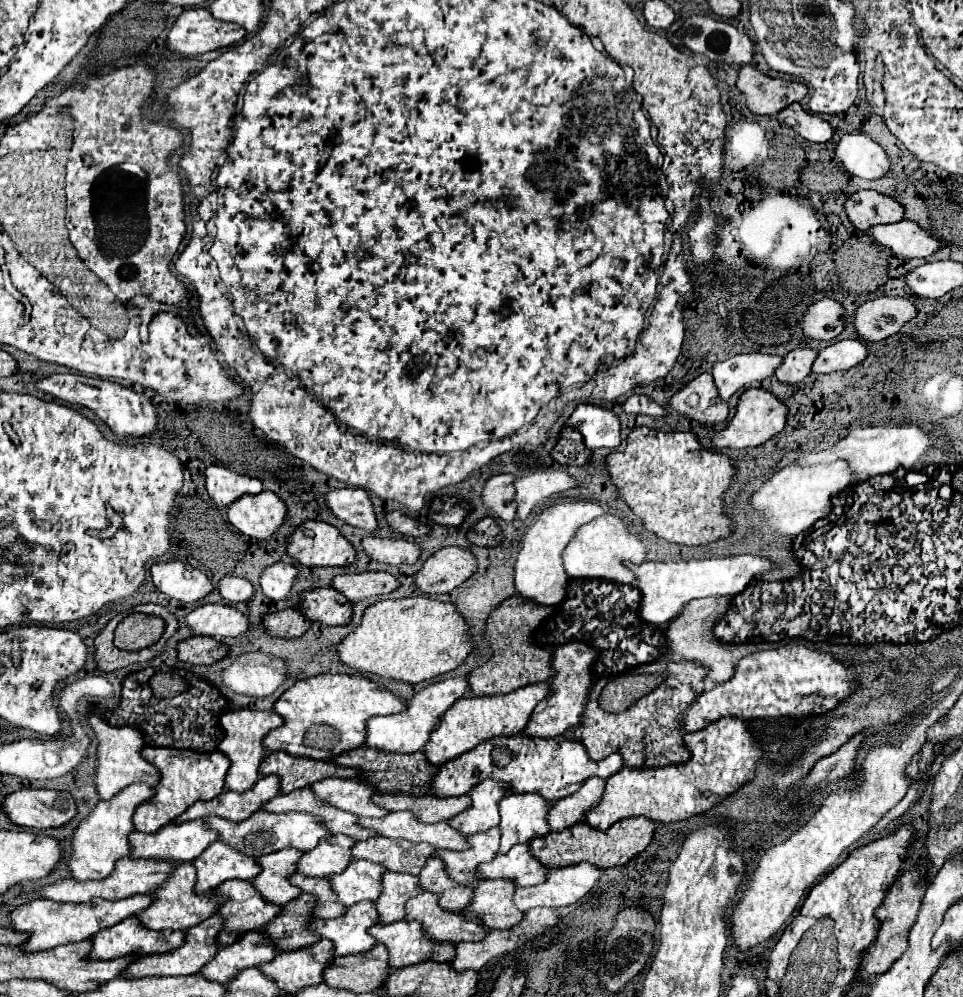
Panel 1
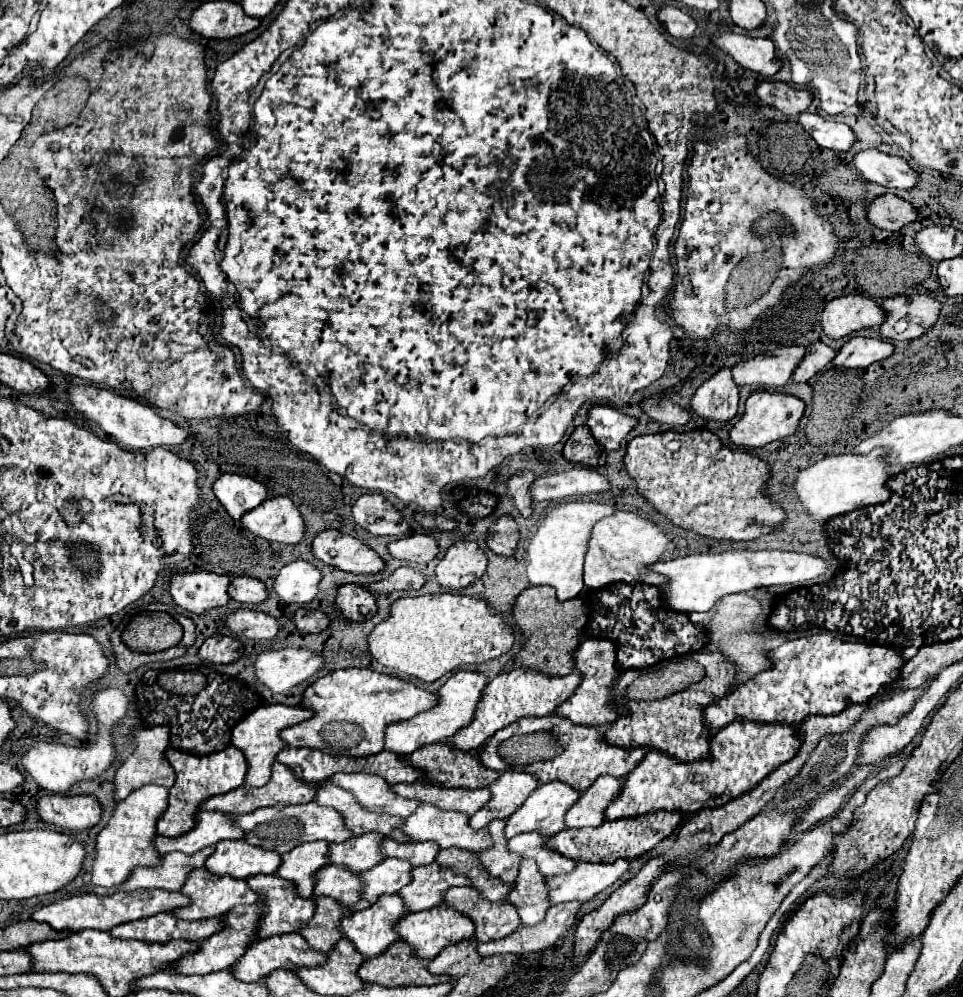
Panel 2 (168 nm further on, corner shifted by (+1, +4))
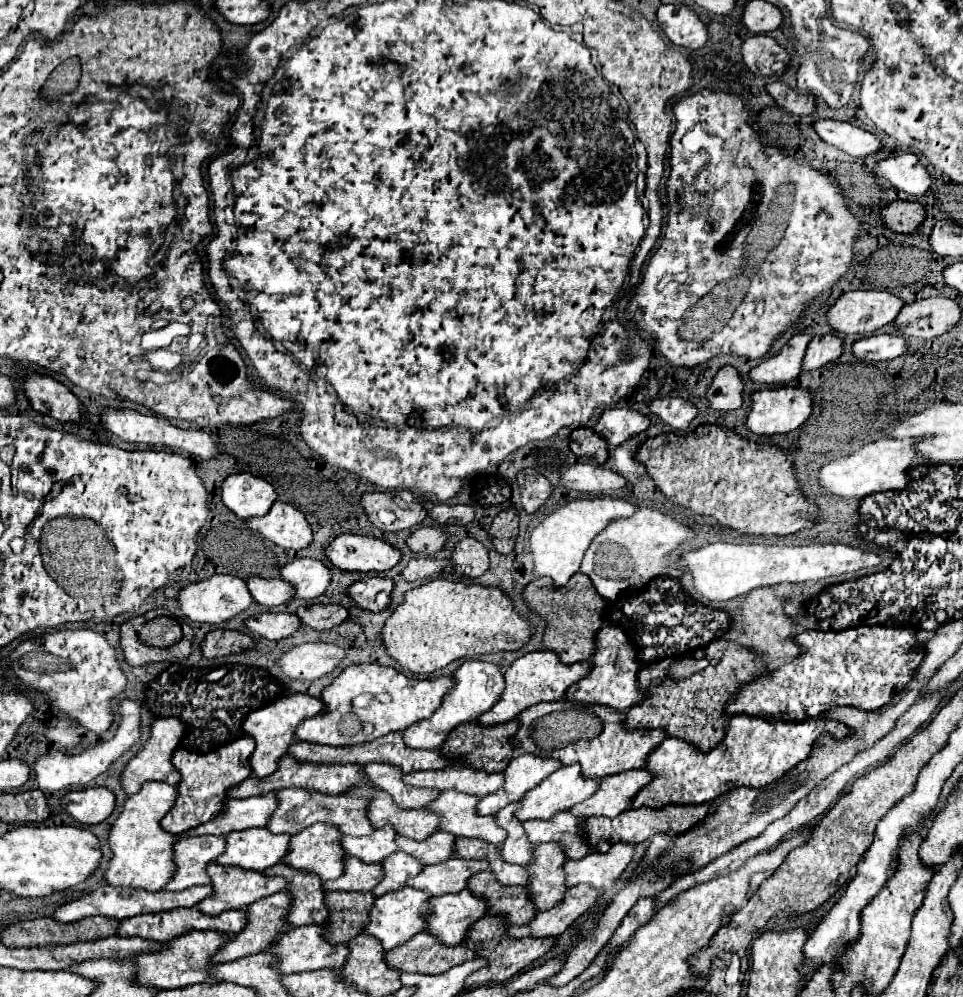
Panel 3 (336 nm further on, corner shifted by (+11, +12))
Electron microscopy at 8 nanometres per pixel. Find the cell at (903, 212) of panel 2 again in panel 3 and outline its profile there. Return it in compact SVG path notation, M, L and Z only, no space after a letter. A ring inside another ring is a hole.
M896 200L882 210L882 220L894 232L912 234L926 220L926 210L918 202Z

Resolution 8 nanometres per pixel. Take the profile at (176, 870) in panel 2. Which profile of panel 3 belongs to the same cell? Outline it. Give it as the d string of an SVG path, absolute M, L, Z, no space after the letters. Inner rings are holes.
M182 836L174 844L176 874L168 882L166 890L184 890L190 886L210 884L206 866L216 862L216 856L224 852L224 836Z

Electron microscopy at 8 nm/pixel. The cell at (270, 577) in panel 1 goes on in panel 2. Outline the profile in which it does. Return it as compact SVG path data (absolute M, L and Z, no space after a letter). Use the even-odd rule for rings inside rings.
M294 560L286 564L276 580L274 592L286 604L306 604L316 598L320 582L320 570L304 560Z

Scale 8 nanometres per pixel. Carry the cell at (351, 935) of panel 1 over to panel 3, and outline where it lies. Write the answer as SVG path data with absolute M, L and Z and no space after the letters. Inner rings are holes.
M404 886L398 892L390 892L384 894L380 898L376 898L376 904L372 908L370 914L370 924L366 926L366 934L372 934L374 938L378 938L384 946L384 950L392 950L404 942L408 942L414 934L426 930L426 916L430 914L430 904L428 904L430 896L424 890L416 890L416 888L408 888Z

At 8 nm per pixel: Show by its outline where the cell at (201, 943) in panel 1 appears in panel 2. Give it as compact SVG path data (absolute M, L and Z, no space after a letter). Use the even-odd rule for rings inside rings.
M258 904L254 906L238 906L230 912L226 912L226 916L222 916L222 920L226 920L226 928L222 928L222 932L218 932L218 936L210 936L210 940L204 940L198 944L198 952L194 952L194 956L182 956L182 960L178 960L178 964L170 964L170 972L178 972L178 974L210 974L210 972L218 972L218 970L226 970L230 968L246 950L246 946L256 940L254 936L254 928L258 926L258 916L262 916L262 908Z

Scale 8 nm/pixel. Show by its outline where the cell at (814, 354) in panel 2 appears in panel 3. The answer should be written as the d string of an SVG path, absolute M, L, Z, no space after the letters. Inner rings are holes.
M836 334L814 336L804 356L804 370L816 370L826 366L828 362L836 362L844 352L842 344L844 342Z

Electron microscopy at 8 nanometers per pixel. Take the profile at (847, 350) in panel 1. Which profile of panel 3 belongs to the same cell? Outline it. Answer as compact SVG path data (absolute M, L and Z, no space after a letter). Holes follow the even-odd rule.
M876 334L876 336L868 336L858 340L852 346L852 352L858 360L864 362L886 362L886 360L894 360L902 354L906 354L908 344L904 340L904 336L896 336L896 334Z

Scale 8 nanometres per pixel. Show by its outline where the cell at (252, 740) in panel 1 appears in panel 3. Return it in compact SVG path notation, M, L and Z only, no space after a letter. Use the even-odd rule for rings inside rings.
M290 694L286 698L276 700L270 706L264 706L260 710L254 710L248 714L246 722L244 722L244 734L252 736L256 740L256 750L250 756L250 764L252 764L252 774L258 778L264 778L268 774L272 774L278 768L280 758L288 752L288 748L296 742L296 726L306 720L312 718L316 714L320 714L324 710L324 702L320 698L312 698L308 694Z

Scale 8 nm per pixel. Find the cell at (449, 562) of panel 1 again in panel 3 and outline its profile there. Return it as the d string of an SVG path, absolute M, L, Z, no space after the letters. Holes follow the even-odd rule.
M464 538L462 542L458 542L458 546L452 554L452 560L454 560L458 574L464 574L464 570L468 566L472 566L472 578L482 576L490 568L488 548L474 538Z

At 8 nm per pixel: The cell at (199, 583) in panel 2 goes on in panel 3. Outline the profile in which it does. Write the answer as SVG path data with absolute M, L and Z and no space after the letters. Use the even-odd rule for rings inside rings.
M216 574L208 580L196 582L186 586L184 590L180 590L178 594L180 600L180 608L182 612L192 620L192 622L202 622L202 624L222 624L232 620L236 614L248 610L254 600L246 588L246 582L236 578L236 576L228 576L228 574Z

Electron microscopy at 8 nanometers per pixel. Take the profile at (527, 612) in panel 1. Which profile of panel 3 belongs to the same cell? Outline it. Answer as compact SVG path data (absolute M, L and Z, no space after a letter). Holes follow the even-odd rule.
M576 572L564 588L556 588L548 578L538 578L526 586L524 596L528 600L528 606L548 622L546 632L550 636L544 636L544 648L556 652L562 664L582 662L592 656L592 652L596 650L596 632L606 622L608 602L596 592L586 574Z

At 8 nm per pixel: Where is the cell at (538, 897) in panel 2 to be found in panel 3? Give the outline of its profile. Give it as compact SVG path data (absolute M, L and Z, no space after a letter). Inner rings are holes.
M548 842L548 844L536 846L534 860L526 868L532 874L528 890L538 910L548 910L560 904L560 900L564 900L564 894L570 888L562 870L564 862L566 862L566 856L560 844Z

